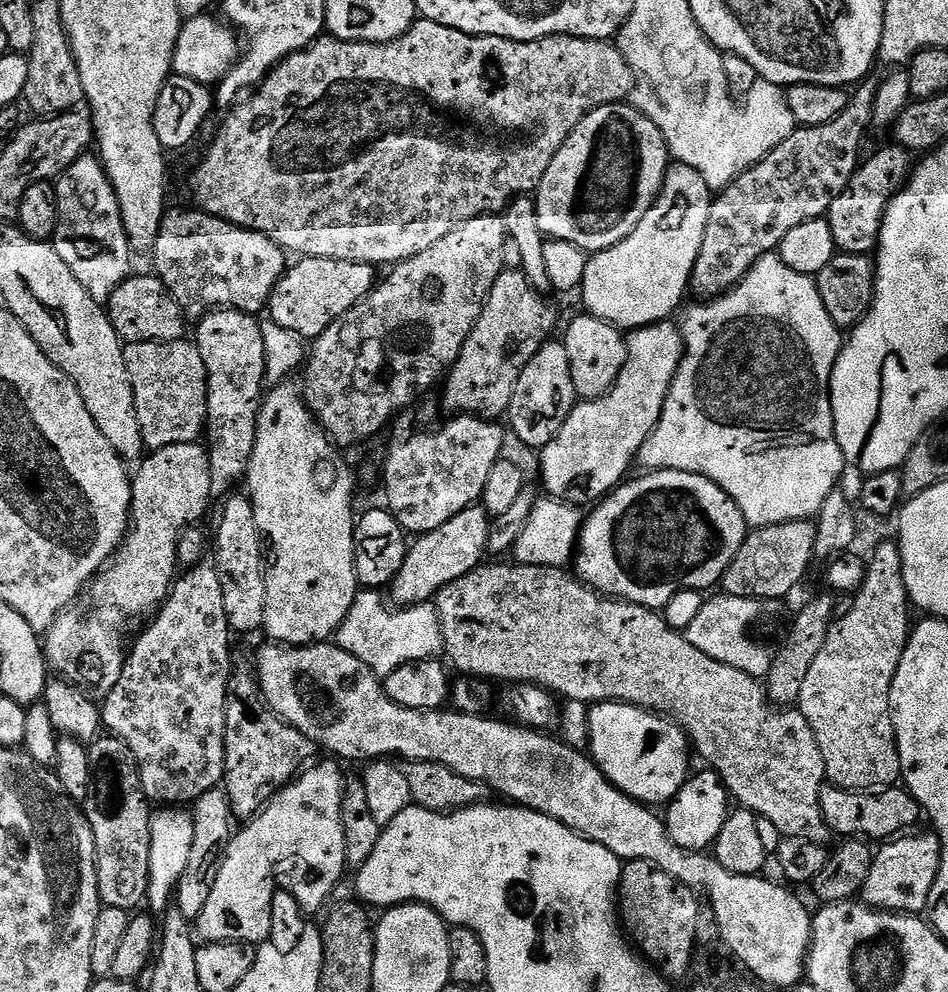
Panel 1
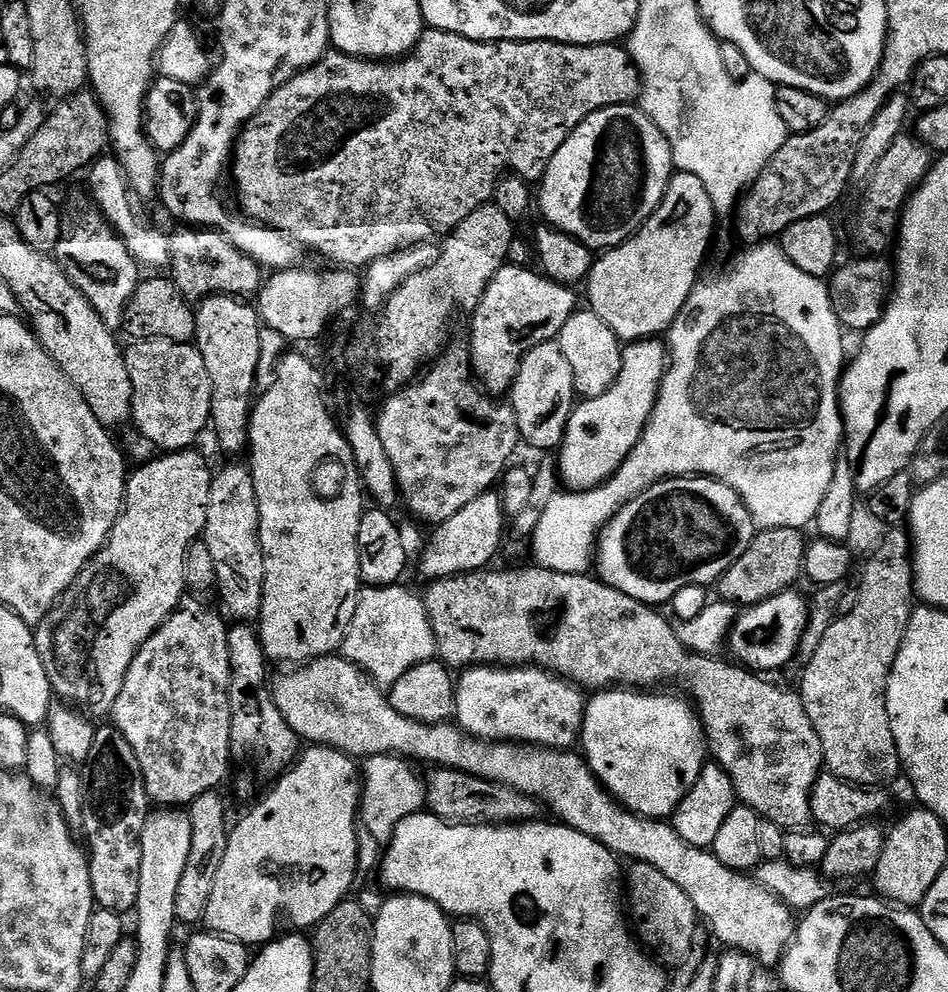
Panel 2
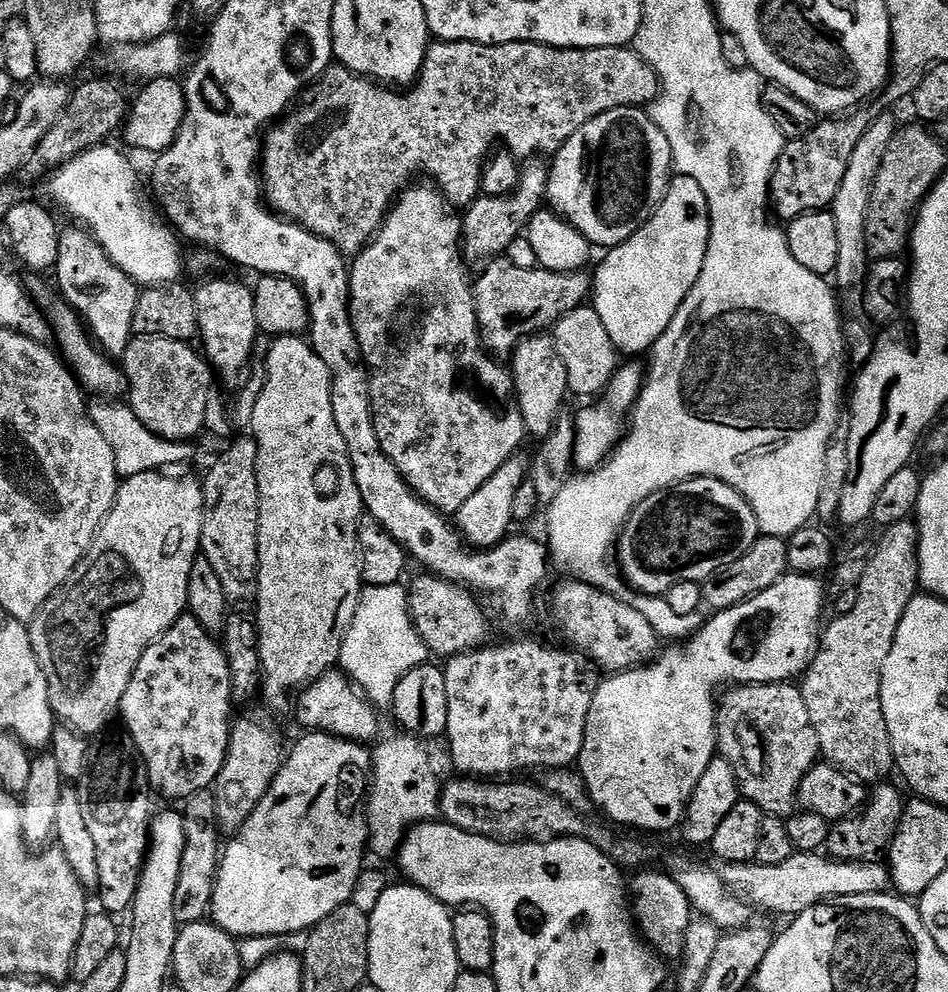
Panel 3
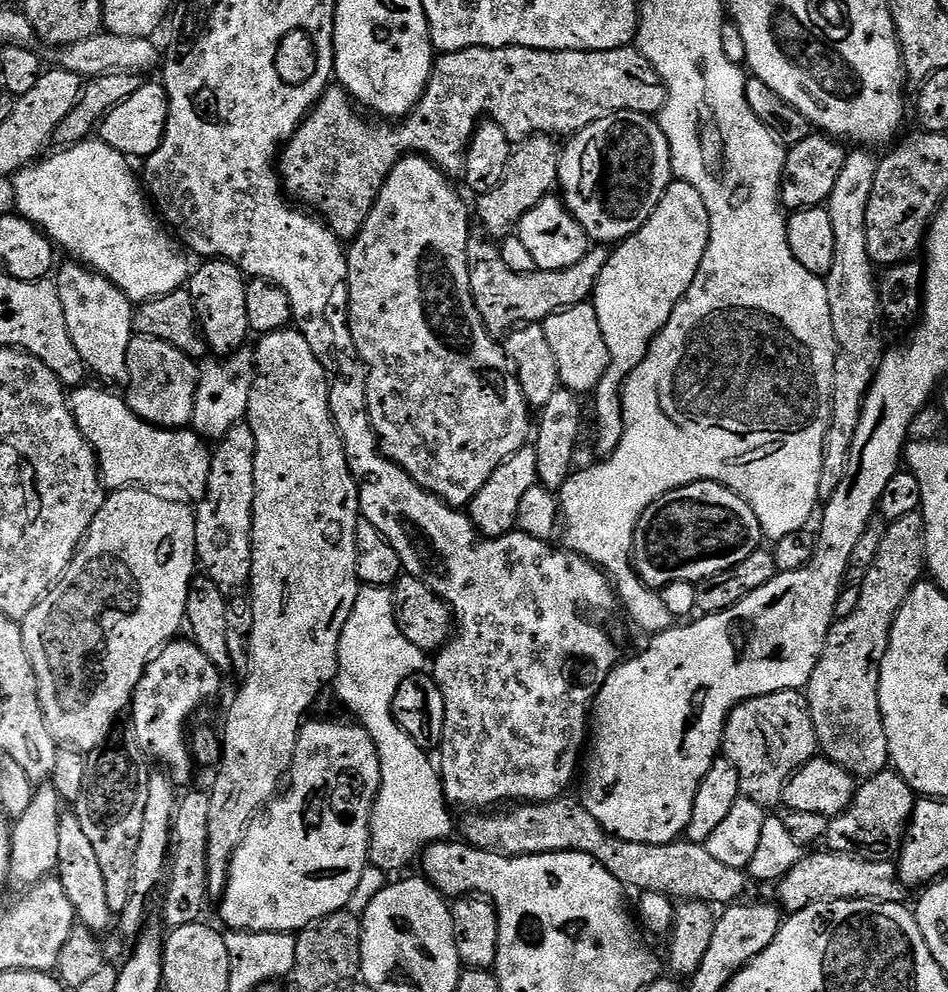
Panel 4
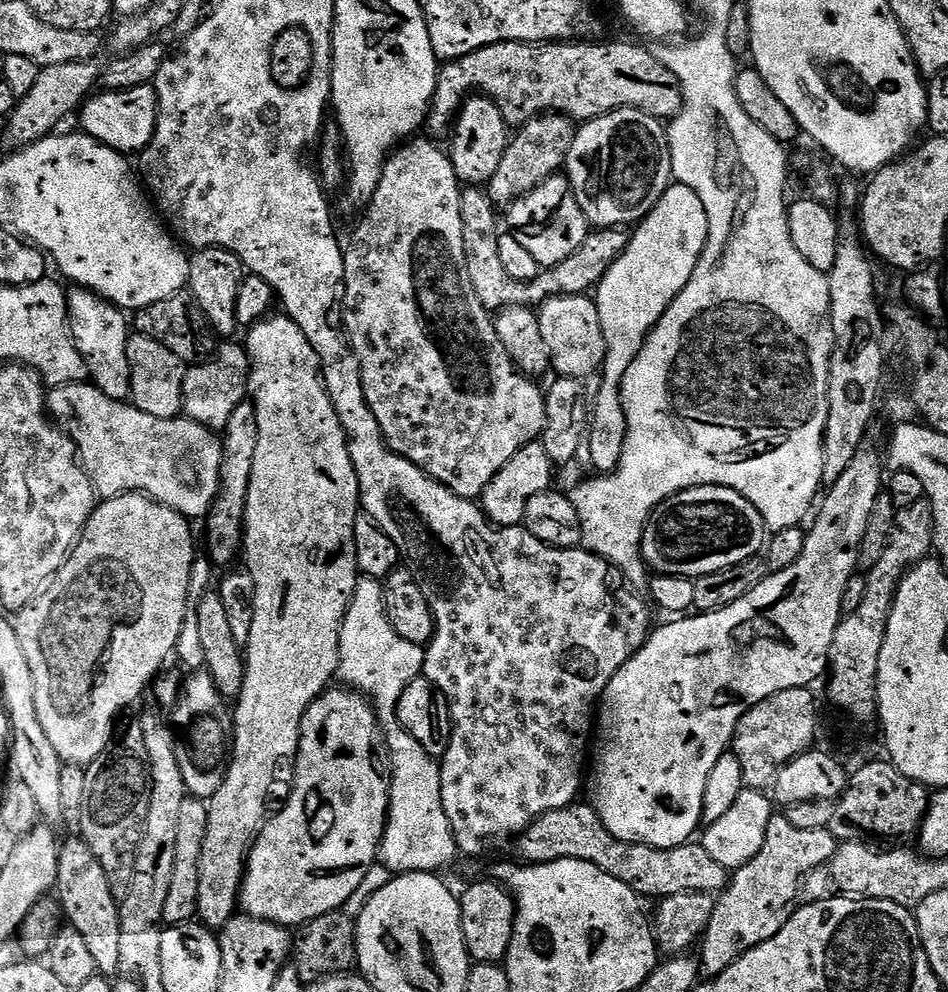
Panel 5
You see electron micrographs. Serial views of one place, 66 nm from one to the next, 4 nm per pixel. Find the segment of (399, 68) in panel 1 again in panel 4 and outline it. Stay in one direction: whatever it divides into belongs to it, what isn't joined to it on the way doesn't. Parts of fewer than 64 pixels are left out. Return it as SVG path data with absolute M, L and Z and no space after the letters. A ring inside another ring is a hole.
M632 46L597 52L467 48L435 57L432 77L424 87L423 96L399 122L371 124L363 120L359 116L361 113L354 107L352 97L339 86L329 86L320 95L320 101L312 107L312 111L304 117L296 133L283 145L278 156L278 171L283 191L293 201L314 210L315 215L327 224L339 240L351 242L362 230L390 170L394 170L399 160L409 154L425 156L449 177L459 177L464 170L464 154L468 151L468 143L472 141L477 124L485 118L498 122L498 126L506 130L508 139L513 142L541 134L568 138L595 120L611 116L614 112L640 112L643 116L659 114L664 109L667 97L668 85L649 60Z

